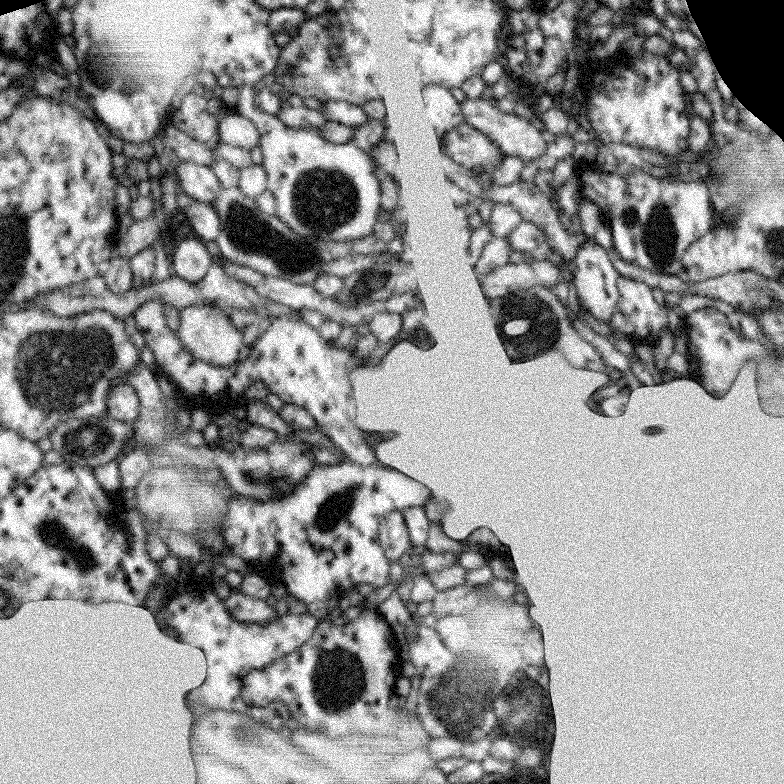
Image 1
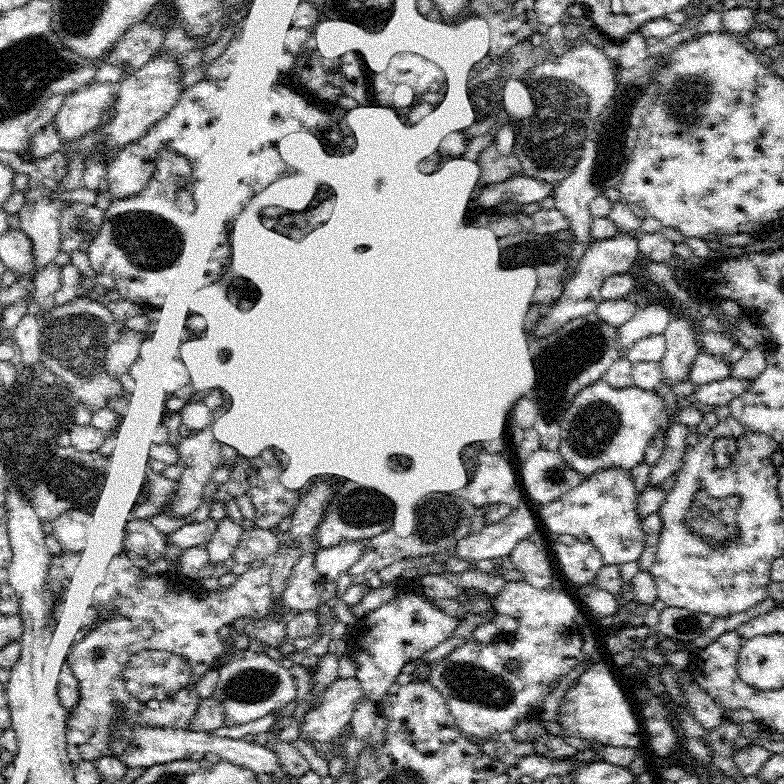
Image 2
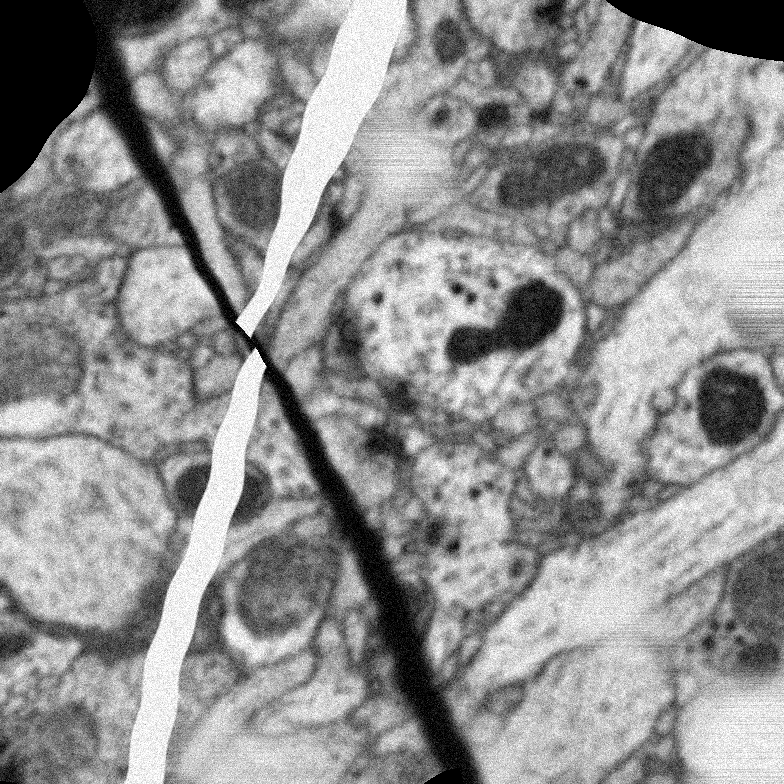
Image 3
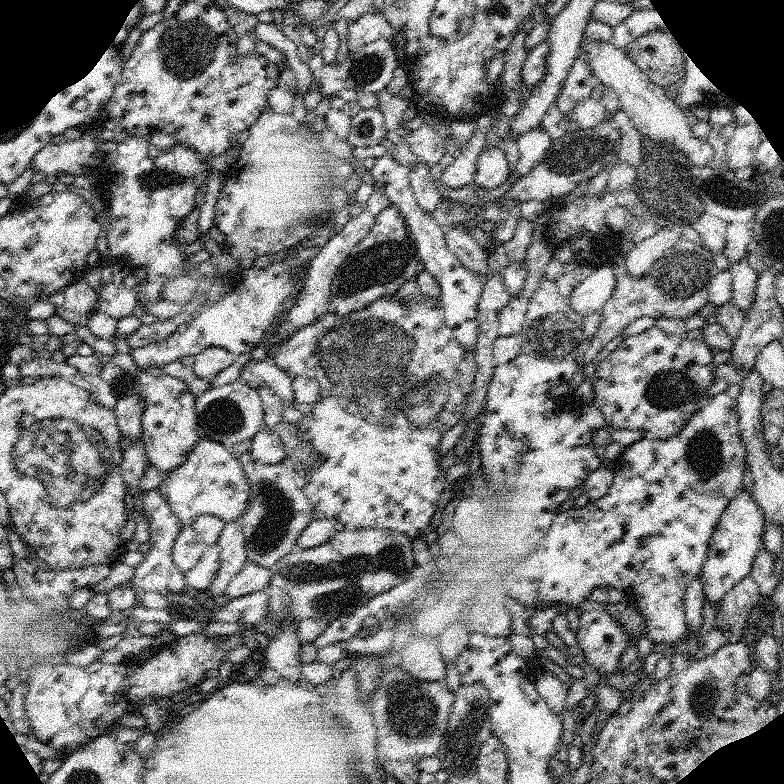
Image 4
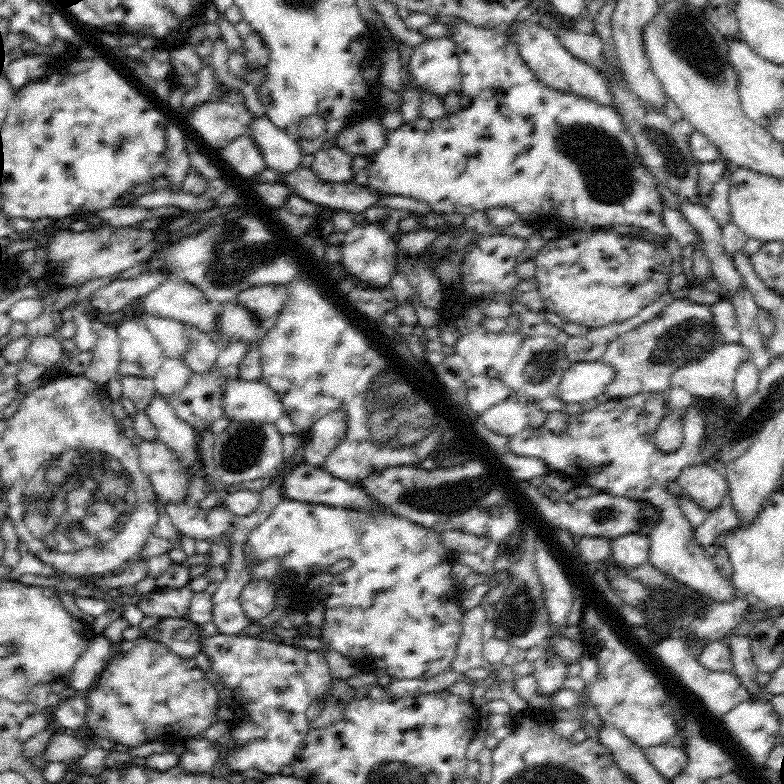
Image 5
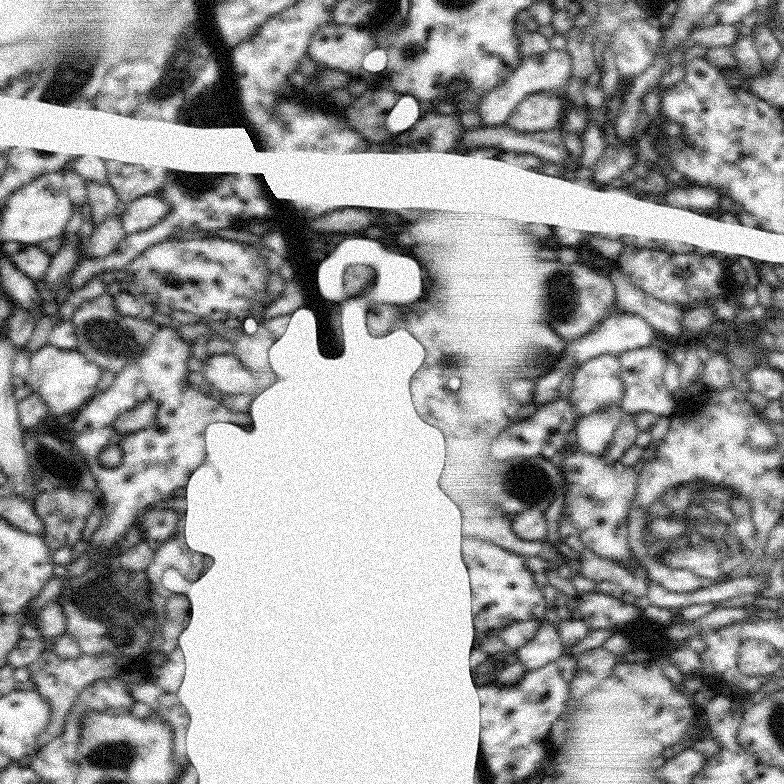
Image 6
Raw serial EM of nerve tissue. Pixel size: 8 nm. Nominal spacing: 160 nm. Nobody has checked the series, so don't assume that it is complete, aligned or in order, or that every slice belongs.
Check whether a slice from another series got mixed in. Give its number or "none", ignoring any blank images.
3

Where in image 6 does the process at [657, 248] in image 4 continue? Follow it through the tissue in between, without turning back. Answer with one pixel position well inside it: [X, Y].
[65, 380]

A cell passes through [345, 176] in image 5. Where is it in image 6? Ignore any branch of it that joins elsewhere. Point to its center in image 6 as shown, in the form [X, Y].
[435, 136]

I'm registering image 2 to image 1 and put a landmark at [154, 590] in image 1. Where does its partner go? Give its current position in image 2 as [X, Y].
[330, 118]

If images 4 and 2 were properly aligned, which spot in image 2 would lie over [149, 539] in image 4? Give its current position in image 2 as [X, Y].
[677, 405]

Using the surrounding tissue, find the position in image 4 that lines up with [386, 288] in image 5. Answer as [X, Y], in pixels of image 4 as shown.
[471, 488]

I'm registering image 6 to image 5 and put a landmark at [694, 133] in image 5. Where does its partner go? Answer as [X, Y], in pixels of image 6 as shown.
[104, 99]

